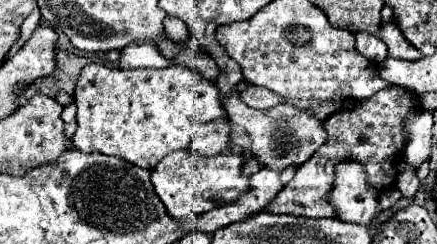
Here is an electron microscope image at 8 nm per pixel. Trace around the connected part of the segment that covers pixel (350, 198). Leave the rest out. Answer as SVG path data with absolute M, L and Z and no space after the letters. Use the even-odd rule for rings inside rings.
M346 161L336 167L336 183L330 191L330 203L334 205L338 219L370 227L376 215L380 215L378 193L366 183L360 163Z

